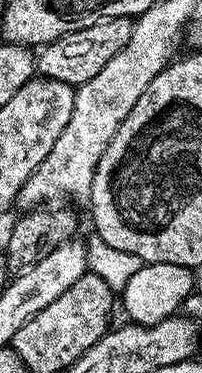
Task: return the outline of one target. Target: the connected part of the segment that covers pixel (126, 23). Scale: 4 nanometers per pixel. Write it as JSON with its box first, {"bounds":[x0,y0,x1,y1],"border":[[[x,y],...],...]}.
{"bounds":[35,17,134,87],"border":[[[108,17],[106,21],[95,23],[91,27],[83,27],[83,31],[71,31],[50,45],[44,46],[36,54],[35,69],[41,77],[49,77],[59,83],[67,83],[74,87],[87,83],[107,67],[110,59],[115,59],[123,47],[127,47],[131,39],[134,18]]]}

